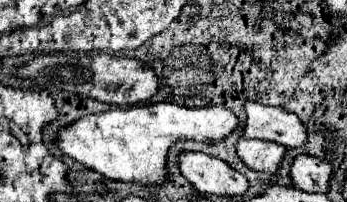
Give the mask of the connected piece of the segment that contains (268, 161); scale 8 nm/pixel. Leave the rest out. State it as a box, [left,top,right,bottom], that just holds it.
[236,139,286,173]

